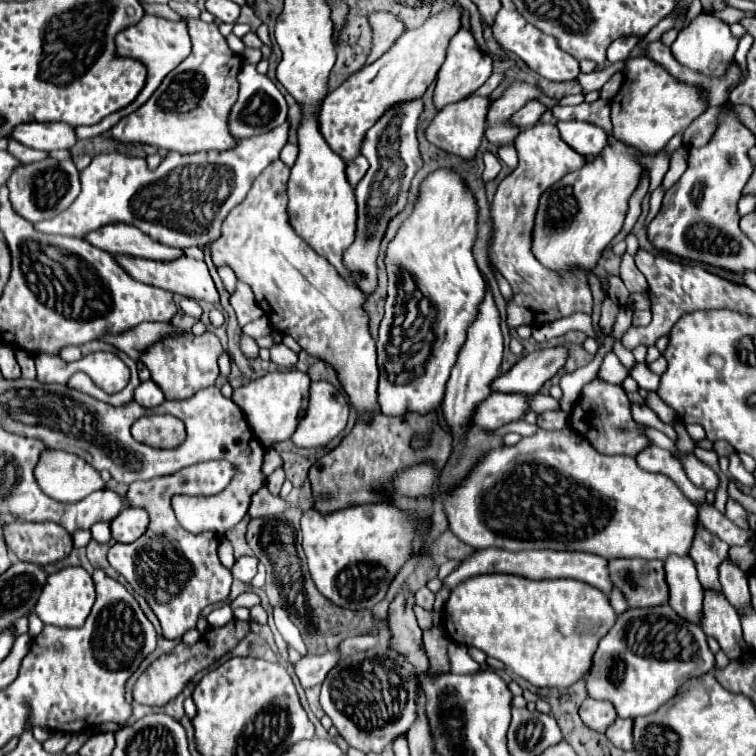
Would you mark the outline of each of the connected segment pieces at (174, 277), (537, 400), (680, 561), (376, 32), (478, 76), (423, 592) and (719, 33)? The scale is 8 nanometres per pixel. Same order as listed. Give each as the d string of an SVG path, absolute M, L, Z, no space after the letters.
M114 255L114 259L128 271L128 275L132 275L136 281L142 281L146 285L154 285L154 287L178 293L178 295L194 299L194 301L206 301L206 303L218 303L220 301L220 295L216 291L216 285L212 281L204 261L194 261L190 257L180 257L176 261L158 263L158 261L134 259L134 257L126 257L126 255Z
M532 395L530 397L530 409L536 411L536 413L542 413L542 411L548 411L548 409L558 409L558 401L550 395Z
M670 555L664 563L666 581L670 587L668 605L682 615L682 619L690 619L690 623L698 623L702 619L702 597L704 589L698 583L696 567L690 557Z
M386 11L372 13L368 21L372 27L372 49L364 67L374 63L374 59L380 59L394 45L394 41L406 31L406 25L396 15L386 13Z
M462 29L462 33L456 33L454 39L450 41L446 61L440 67L436 89L434 89L434 105L438 109L442 109L448 103L456 103L456 101L464 99L468 93L476 91L492 75L492 59L478 47L474 35L470 31L468 33L464 33L464 31L468 31L468 29Z
M422 587L420 591L416 591L416 605L420 605L426 611L430 611L432 609L432 603L434 603L434 593L430 589Z
M702 9L702 13L698 17L694 17L688 25L684 25L678 33L678 39L670 45L674 57L682 65L686 65L694 71L706 73L710 77L724 75L726 67L734 61L736 47L738 47L738 37L732 35L730 27L720 17L714 17L712 11L706 11L706 9Z

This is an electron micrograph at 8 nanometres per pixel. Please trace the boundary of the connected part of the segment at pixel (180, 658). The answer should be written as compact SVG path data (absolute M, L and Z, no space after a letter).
M232 619L230 623L226 623L224 627L210 627L198 643L194 645L186 645L186 643L178 643L170 653L160 655L136 681L134 685L134 701L140 705L166 705L168 701L172 701L176 695L182 693L182 689L188 685L188 681L202 669L210 667L212 663L216 663L222 655L230 653L246 635L250 633L250 621L236 621Z

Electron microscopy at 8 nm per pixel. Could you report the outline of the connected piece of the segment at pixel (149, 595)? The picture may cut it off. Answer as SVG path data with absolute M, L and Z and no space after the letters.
M206 461L190 465L168 477L136 481L124 495L132 507L140 507L150 515L150 527L134 543L114 543L108 551L108 561L132 585L132 589L148 601L162 625L166 639L180 639L188 629L196 627L200 611L212 603L224 601L233 583L231 571L220 563L216 555L216 535L194 535L182 529L174 519L174 511L170 509L170 497L178 491L196 491L198 481L192 481L190 477L208 477L208 489L218 489L220 493L228 487L234 475L236 467L232 463Z

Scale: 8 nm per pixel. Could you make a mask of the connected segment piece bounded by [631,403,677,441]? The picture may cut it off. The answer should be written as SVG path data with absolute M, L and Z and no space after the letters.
M632 403L632 416L634 420L643 425L653 427L666 434L673 441L677 440L677 433L672 425L664 424L646 404Z

